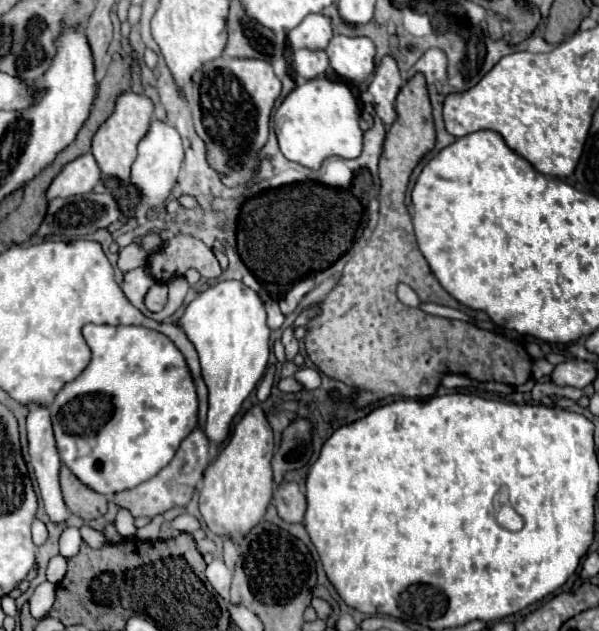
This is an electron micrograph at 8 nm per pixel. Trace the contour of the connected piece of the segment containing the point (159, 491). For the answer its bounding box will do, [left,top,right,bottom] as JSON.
[111,429,211,517]

